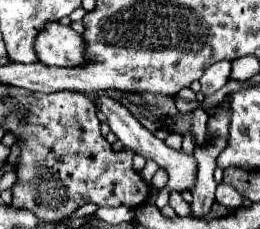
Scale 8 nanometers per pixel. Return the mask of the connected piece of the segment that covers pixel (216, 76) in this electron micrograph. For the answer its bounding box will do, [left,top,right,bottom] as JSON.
[201,61,231,97]

